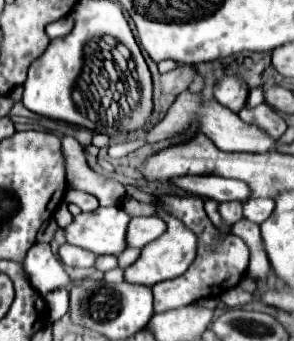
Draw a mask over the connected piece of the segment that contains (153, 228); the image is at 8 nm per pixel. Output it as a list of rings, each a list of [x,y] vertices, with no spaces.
[[[134,217],[128,229],[130,247],[146,247],[166,231],[166,223],[160,217]]]

